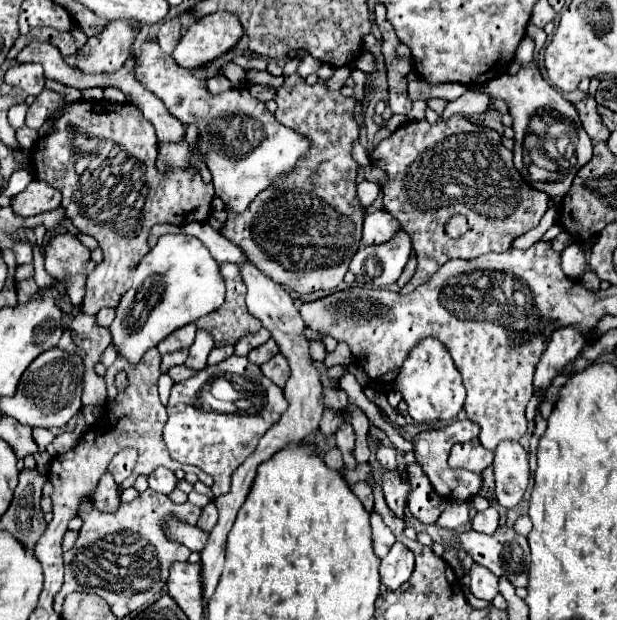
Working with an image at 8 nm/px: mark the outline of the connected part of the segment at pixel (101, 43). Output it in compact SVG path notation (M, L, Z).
M114 19L98 35L90 37L76 59L78 69L86 73L116 71L124 65L130 45L140 33L140 23L132 19Z

